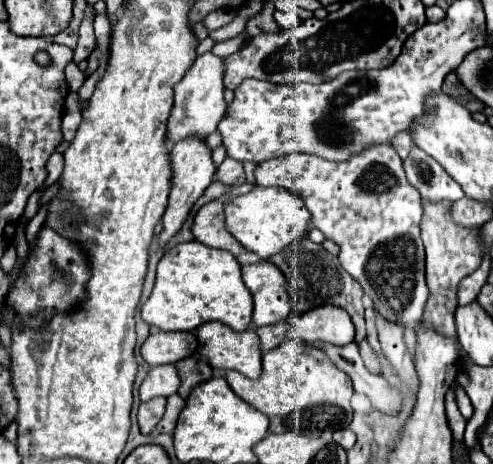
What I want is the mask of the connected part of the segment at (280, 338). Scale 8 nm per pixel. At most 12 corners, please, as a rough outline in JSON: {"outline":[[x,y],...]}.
{"outline":[[288,323],[256,329],[262,351],[286,341]]}

